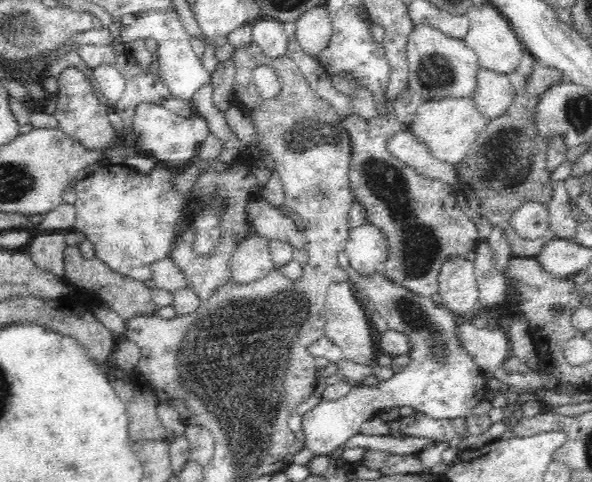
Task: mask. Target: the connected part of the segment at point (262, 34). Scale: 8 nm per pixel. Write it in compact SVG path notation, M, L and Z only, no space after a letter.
M258 18L252 24L254 44L270 58L282 58L288 50L288 36L284 32L284 24L278 20L264 20Z

